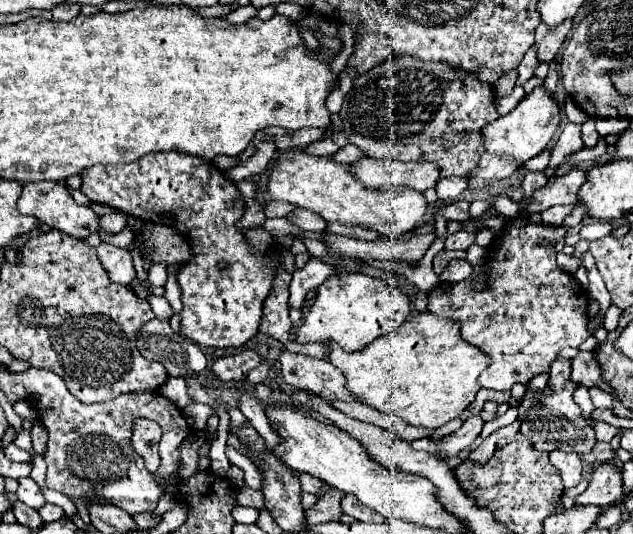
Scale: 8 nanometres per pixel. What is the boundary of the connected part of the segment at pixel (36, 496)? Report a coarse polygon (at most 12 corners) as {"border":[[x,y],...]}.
{"border":[[22,478],[16,490],[18,500],[30,508],[46,502],[32,478]]}

